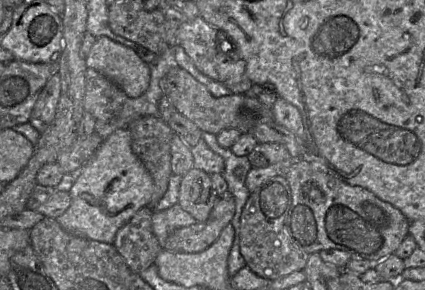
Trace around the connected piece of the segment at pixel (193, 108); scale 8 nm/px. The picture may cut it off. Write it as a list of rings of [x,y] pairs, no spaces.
[[[177,65],[169,69],[166,79],[166,96],[183,116],[203,132],[217,135],[224,129],[233,128],[241,133],[253,135],[259,143],[283,144],[294,159],[308,157],[307,146],[303,139],[276,123],[274,118],[264,118],[248,112],[244,108],[244,94],[214,97],[202,83]]]

